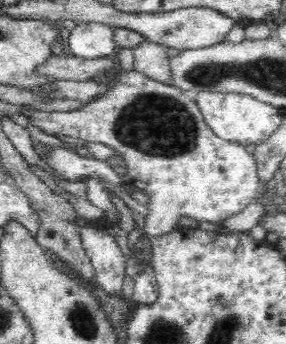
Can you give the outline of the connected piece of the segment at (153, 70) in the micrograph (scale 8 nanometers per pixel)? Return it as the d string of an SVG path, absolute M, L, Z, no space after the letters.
M146 39L146 43L135 47L134 70L142 73L153 81L173 86L171 82L170 58L167 56L168 48Z

